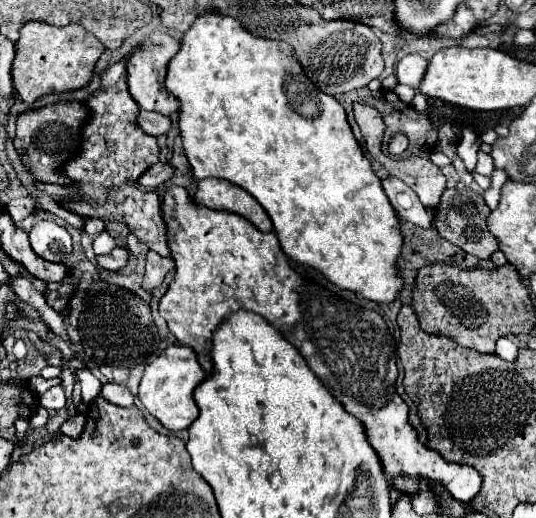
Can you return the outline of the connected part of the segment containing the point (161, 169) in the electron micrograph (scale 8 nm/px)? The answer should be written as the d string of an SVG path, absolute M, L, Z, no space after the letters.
M158 162L150 168L150 172L144 172L144 176L140 178L140 186L156 188L156 186L168 182L172 176L174 176L174 166L166 164L166 162Z

